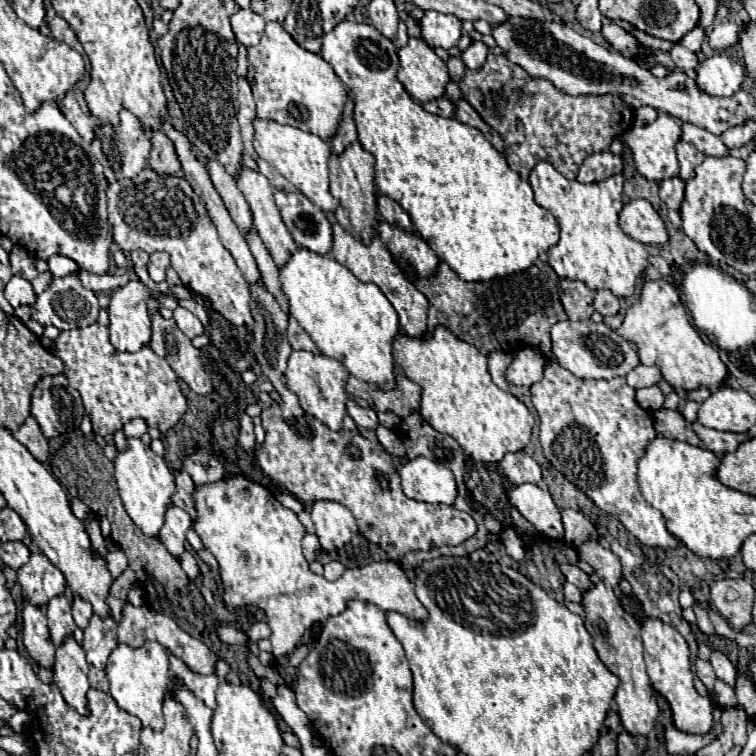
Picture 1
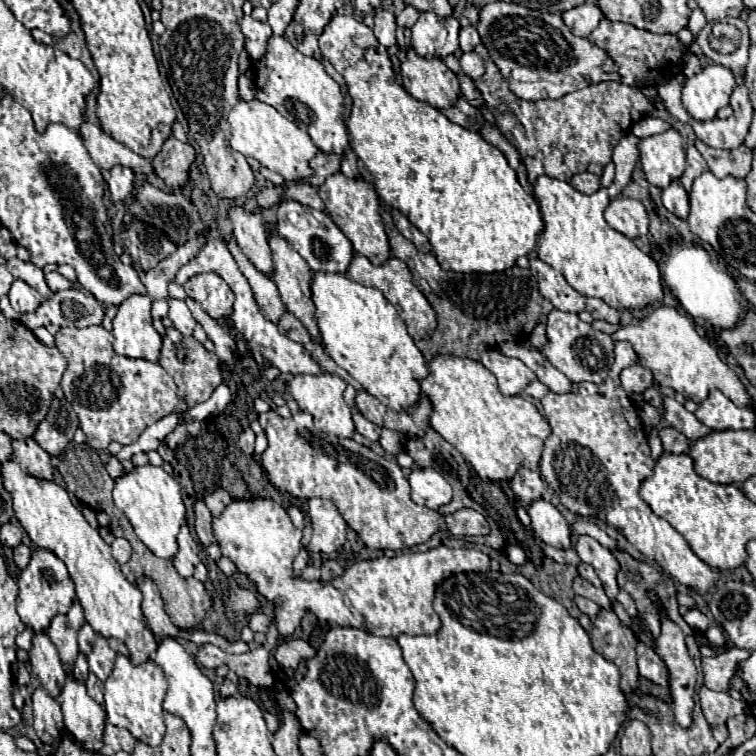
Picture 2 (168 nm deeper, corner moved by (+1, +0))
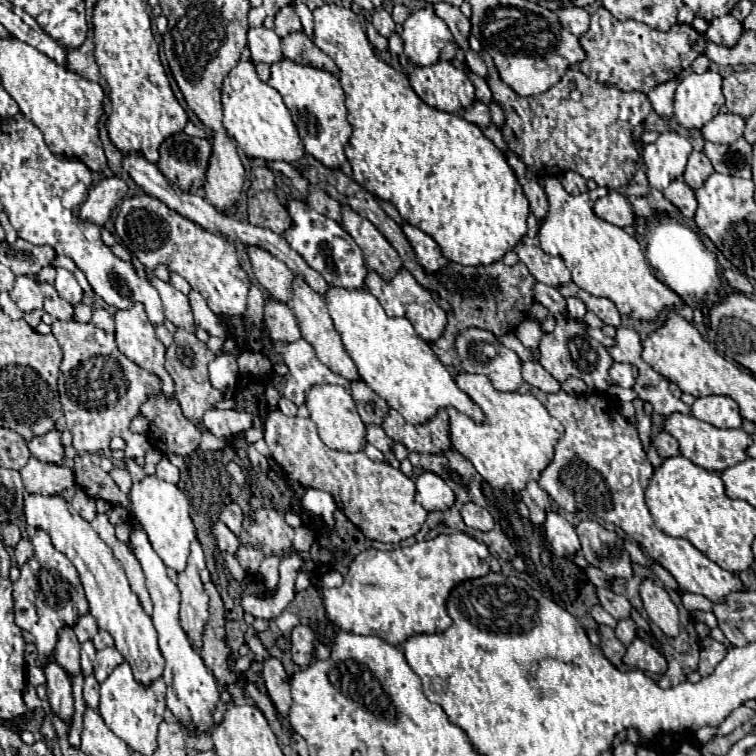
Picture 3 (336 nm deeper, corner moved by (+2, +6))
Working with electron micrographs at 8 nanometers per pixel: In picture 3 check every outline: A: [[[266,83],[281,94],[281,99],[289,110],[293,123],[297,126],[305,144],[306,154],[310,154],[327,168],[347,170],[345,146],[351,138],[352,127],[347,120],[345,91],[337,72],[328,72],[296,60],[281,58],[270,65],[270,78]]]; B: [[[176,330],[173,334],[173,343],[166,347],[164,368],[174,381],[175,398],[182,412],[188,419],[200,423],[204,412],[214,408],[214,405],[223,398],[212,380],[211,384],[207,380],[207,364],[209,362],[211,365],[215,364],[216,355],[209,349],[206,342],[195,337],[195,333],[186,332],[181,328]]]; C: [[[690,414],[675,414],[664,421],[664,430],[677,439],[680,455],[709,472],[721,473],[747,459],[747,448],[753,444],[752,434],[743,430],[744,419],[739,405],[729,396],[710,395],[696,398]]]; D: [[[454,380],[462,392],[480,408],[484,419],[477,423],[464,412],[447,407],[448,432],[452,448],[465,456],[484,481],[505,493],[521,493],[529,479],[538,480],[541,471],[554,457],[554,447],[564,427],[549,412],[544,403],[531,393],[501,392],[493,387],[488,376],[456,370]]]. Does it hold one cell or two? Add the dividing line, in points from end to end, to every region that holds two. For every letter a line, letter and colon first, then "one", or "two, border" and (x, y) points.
A: one
B: one
C: two, border (689, 414), (716, 427), (741, 427)
D: one

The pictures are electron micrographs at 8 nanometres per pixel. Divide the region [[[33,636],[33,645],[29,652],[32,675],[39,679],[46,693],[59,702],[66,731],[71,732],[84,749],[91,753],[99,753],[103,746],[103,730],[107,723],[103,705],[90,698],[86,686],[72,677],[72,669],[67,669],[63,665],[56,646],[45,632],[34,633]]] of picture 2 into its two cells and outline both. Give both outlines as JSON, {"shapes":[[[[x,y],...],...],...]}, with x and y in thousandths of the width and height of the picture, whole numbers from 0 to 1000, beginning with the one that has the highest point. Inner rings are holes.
{"shapes":[[[[60,836],[44,839],[44,853],[38,862],[38,881],[42,893],[49,896],[53,906],[67,923],[77,927],[79,915],[89,898],[89,882]]],[[[89,885],[87,903],[75,929],[81,935],[87,967],[94,968],[111,991],[131,996],[142,956],[140,942],[136,933],[116,921],[114,907],[95,896],[95,885]]]]}

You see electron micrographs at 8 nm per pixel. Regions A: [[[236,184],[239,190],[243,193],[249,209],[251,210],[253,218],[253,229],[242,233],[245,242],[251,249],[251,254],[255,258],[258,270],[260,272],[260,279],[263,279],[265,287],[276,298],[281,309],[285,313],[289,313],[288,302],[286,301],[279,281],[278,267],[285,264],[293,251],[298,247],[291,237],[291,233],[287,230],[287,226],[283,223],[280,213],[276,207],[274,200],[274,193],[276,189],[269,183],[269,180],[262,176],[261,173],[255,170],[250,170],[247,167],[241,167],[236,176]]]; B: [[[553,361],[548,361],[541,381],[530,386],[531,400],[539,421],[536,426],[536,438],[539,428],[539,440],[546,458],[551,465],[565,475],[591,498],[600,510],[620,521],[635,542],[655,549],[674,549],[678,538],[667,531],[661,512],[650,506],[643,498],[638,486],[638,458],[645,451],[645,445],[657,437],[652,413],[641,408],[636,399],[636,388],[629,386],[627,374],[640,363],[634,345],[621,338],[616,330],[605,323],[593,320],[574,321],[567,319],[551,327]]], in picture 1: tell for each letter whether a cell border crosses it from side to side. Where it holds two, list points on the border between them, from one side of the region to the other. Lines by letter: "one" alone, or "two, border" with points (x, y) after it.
A: two, border (254, 226), (272, 260), (278, 266)
B: two, border (553, 359), (578, 377), (598, 380), (610, 380), (618, 376), (625, 377)

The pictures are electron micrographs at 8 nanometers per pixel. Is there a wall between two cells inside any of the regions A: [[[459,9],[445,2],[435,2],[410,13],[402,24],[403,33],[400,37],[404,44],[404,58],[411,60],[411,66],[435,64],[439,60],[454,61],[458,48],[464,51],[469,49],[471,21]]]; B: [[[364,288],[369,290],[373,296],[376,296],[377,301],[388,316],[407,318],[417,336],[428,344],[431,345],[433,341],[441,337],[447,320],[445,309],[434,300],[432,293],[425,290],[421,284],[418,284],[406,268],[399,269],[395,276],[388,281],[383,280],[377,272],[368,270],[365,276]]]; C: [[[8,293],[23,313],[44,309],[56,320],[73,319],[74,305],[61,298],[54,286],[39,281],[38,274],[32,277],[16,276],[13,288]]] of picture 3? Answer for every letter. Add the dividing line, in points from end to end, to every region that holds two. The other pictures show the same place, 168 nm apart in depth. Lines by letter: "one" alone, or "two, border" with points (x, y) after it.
A: two, border (430, 5), (432, 10), (444, 21), (458, 47)
B: one
C: two, border (32, 276), (42, 294), (44, 308)

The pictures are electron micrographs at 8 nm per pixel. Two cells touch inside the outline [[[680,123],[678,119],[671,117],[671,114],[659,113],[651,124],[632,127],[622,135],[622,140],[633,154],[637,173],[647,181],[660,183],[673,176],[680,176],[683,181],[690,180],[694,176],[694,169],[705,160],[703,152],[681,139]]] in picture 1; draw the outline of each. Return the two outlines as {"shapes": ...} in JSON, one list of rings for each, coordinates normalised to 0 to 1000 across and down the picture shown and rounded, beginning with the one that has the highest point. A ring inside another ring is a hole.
{"shapes":[[[[872,149],[869,157],[861,164],[844,169],[836,168],[823,179],[823,185],[837,204],[836,209],[843,229],[856,239],[873,242],[882,235],[897,233],[899,221],[893,193],[901,184],[899,163],[897,157],[888,155],[888,151]]],[[[902,184],[896,188],[893,200],[899,221],[897,233],[903,239],[913,238],[918,233],[918,224],[933,212],[933,204]]]]}

